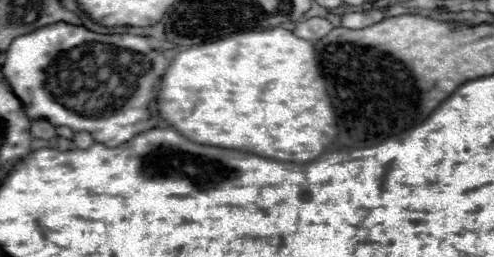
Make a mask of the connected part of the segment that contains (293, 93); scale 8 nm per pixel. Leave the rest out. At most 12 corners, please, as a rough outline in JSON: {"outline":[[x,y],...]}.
{"outline":[[285,27],[179,51],[159,113],[195,143],[309,163],[337,139]]}

